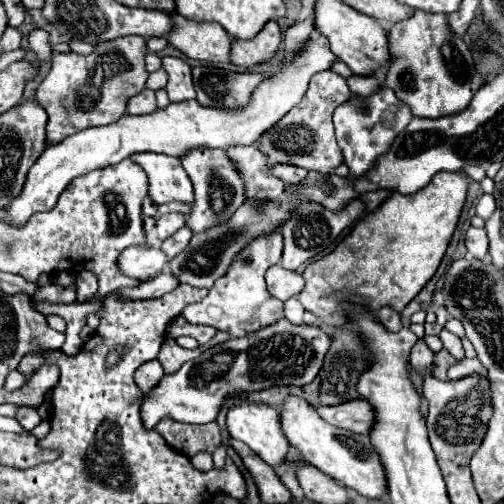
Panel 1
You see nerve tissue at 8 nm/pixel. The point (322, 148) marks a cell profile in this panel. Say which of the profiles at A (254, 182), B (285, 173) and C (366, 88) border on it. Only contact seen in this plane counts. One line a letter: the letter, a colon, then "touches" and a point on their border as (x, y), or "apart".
A: touches (264, 155)
B: touches (292, 165)
C: touches (350, 88)

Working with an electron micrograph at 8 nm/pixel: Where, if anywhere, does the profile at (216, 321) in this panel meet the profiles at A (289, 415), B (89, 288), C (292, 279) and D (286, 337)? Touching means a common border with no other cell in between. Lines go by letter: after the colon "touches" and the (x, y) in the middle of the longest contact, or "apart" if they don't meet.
A: apart
B: apart
C: touches (267, 287)
D: touches (258, 330)

